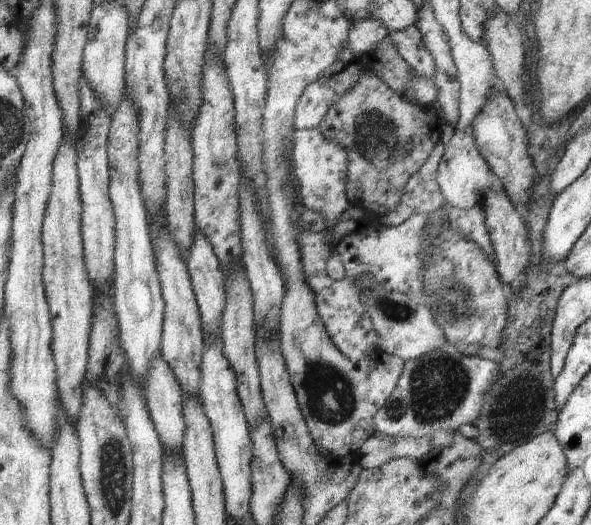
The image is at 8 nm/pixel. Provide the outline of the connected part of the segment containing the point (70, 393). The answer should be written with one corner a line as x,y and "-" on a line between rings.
74,138
62,139
62,144
58,149
58,156
54,162
54,190
48,202
46,218
42,229
42,240
44,244
44,272
46,296
49,302
51,314
53,316
52,350
54,360
58,366
58,388
60,388
61,401
64,410
70,418
72,424
78,422
80,410
84,406
84,384
86,384
87,369
89,364
90,334
92,334
92,324
94,324
94,287
90,282
88,267
86,266
86,253
82,234
82,220
84,205
82,204
78,150
76,150
76,140

